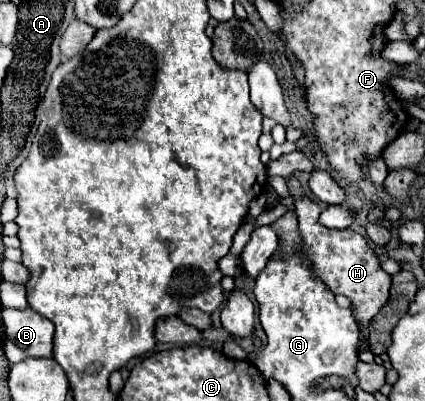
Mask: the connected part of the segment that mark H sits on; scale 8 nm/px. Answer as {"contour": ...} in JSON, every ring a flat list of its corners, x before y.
{"contour":[[295,197,293,201,299,219,299,233,303,237,303,251,305,257,313,263,315,273,319,273,319,277,335,295,349,297,355,319,359,323,371,321,389,299,391,275,381,269,379,257,359,233,351,229,325,229,317,223,319,219,317,203,313,203,309,197]]}

